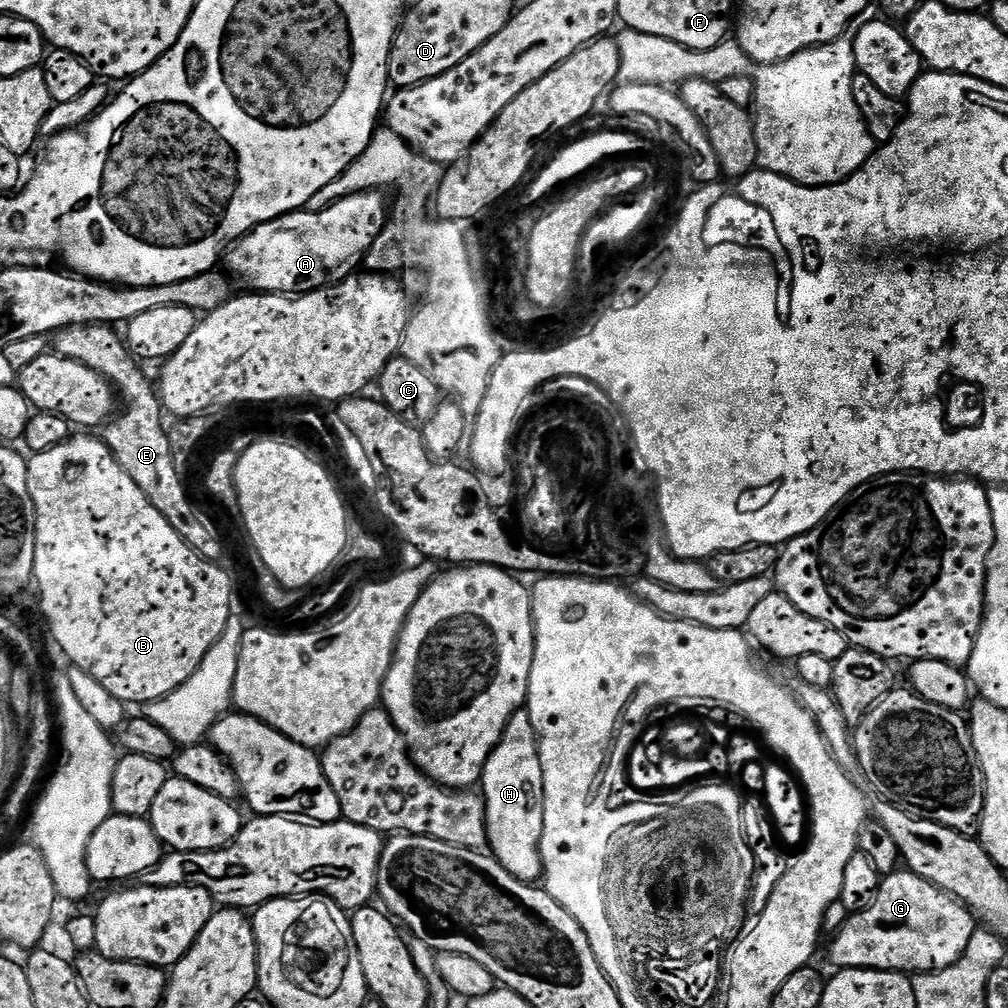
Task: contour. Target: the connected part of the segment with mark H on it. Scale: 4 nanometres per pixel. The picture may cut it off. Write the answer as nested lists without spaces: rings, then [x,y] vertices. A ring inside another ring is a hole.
[[[526,710],[514,713],[504,736],[490,754],[482,777],[482,795],[486,806],[488,848],[496,861],[525,882],[543,877],[544,863],[540,857],[544,825],[544,783],[540,761],[540,740],[534,722]]]

